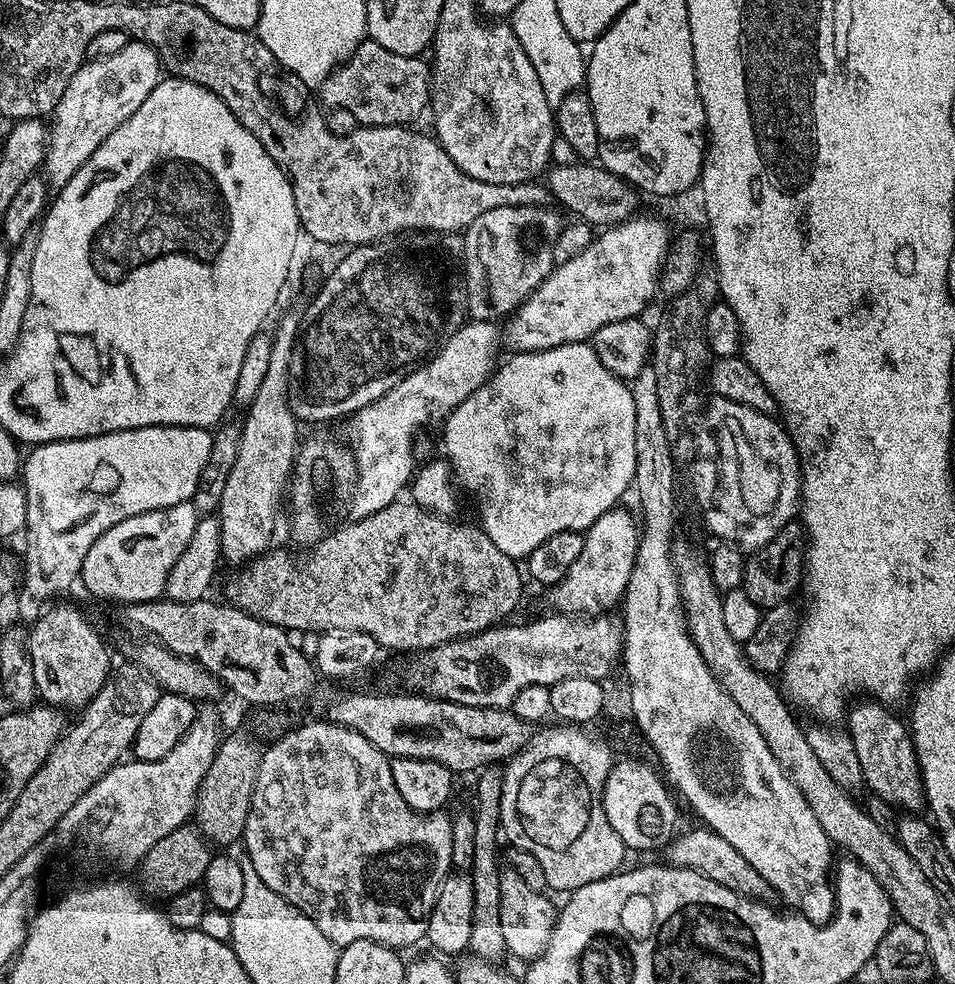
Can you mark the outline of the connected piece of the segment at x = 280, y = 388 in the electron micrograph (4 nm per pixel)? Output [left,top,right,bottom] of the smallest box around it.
[218,312,302,566]

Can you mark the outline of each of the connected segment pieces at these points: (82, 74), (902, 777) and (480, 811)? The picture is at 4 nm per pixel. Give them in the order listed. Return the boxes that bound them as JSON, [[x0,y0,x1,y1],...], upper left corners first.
[[42,39,162,189],[846,698,926,814],[468,766,508,965]]

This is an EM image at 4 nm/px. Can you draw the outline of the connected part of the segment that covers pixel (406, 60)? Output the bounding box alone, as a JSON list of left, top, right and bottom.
[318,38,432,126]

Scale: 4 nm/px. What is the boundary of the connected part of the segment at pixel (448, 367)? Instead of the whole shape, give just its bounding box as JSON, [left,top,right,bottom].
[346,320,502,520]

